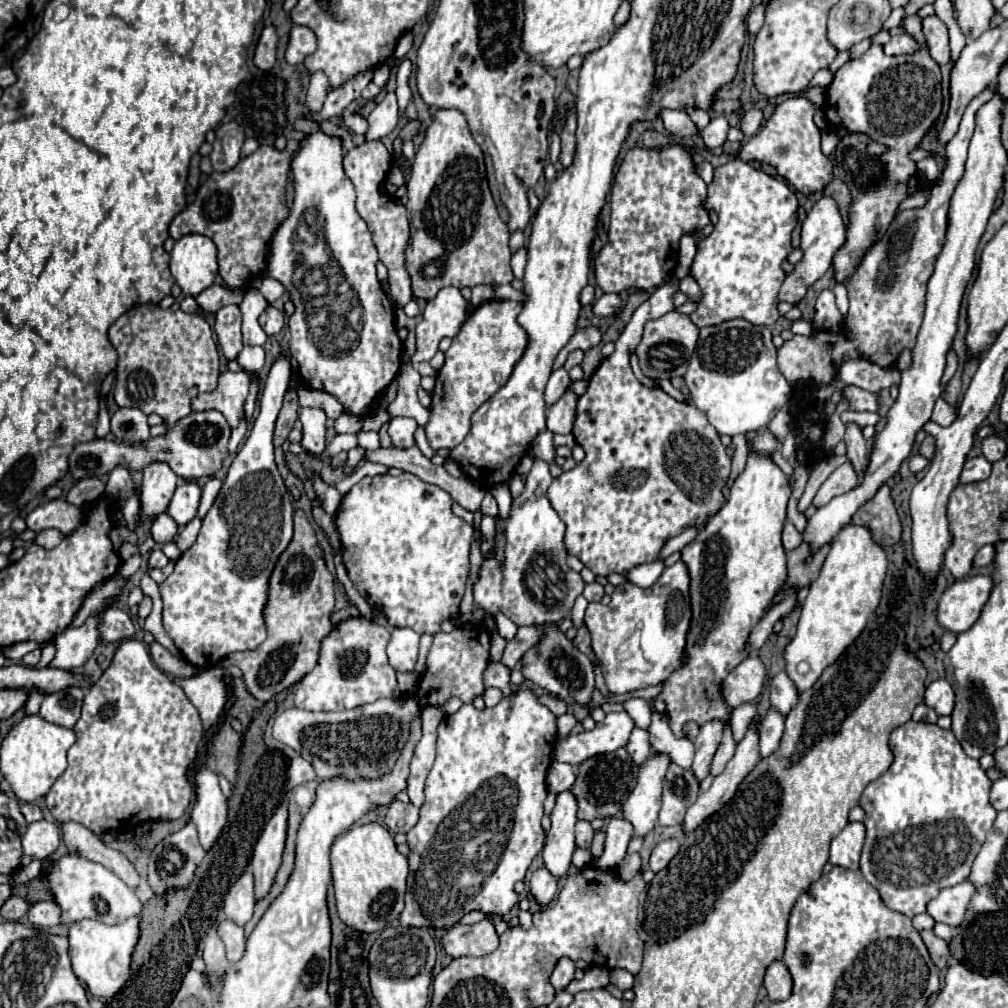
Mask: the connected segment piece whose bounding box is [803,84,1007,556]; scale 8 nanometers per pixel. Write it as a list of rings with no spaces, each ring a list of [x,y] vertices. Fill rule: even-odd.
[[[995,84],[995,94],[991,98],[991,102],[985,102],[979,110],[977,110],[977,116],[975,116],[975,134],[969,142],[969,156],[967,156],[967,162],[965,162],[965,174],[961,176],[961,180],[957,182],[955,186],[955,192],[951,196],[951,206],[949,206],[949,216],[947,216],[947,242],[937,258],[937,266],[935,266],[935,272],[929,280],[929,286],[927,286],[927,304],[925,304],[925,318],[923,318],[923,324],[921,324],[921,330],[919,330],[919,336],[917,336],[917,342],[913,346],[913,364],[911,368],[907,370],[901,370],[901,382],[899,382],[899,396],[895,400],[895,404],[889,408],[887,416],[885,416],[885,428],[881,428],[873,440],[873,450],[869,454],[869,466],[863,474],[863,480],[861,484],[857,484],[853,490],[849,490],[847,494],[841,494],[841,496],[835,496],[829,504],[817,508],[817,512],[807,520],[807,528],[803,532],[803,540],[809,544],[809,550],[811,550],[811,556],[825,544],[829,544],[837,532],[851,522],[853,514],[863,506],[867,504],[875,494],[877,490],[887,484],[889,478],[893,478],[899,468],[901,468],[901,462],[907,460],[911,456],[911,450],[913,450],[913,444],[915,444],[915,436],[917,432],[931,420],[931,412],[933,412],[933,406],[935,406],[935,400],[941,396],[941,376],[943,376],[943,370],[945,370],[945,358],[947,358],[947,352],[951,350],[951,344],[953,344],[953,338],[957,334],[957,320],[959,320],[959,310],[961,310],[961,300],[963,300],[963,294],[965,294],[965,288],[971,280],[971,274],[973,274],[973,268],[975,268],[975,250],[979,246],[979,240],[987,228],[987,220],[993,212],[993,202],[997,198],[997,192],[1001,190],[1003,186],[1003,172],[1005,172],[1005,166],[1007,166],[1007,152],[1003,150],[1003,144],[1001,144],[1001,124],[1003,124],[1003,110],[1005,110],[1005,98],[997,92],[997,84]]]

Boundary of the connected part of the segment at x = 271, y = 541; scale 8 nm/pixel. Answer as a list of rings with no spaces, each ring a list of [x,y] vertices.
[[[281,356],[275,360],[265,382],[265,390],[261,396],[261,412],[253,422],[245,446],[235,456],[217,500],[203,518],[203,526],[195,544],[181,554],[173,574],[159,586],[163,600],[163,628],[175,642],[179,652],[185,656],[185,660],[189,660],[197,668],[211,668],[211,664],[221,662],[231,652],[255,650],[267,636],[267,628],[263,622],[267,582],[277,558],[287,548],[293,536],[291,496],[273,460],[273,428],[289,386],[289,378],[291,364],[287,358]]]

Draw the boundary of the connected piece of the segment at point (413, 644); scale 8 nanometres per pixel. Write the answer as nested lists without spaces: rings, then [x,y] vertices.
[[[395,628],[387,646],[389,662],[395,670],[413,670],[419,654],[419,634],[411,628]]]

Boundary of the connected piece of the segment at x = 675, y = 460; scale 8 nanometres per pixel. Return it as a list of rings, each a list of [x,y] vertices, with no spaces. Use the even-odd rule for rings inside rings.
[[[677,278],[659,286],[649,300],[645,300],[621,332],[615,342],[615,352],[601,362],[591,378],[587,392],[579,398],[577,420],[573,436],[585,450],[583,462],[571,472],[561,474],[549,488],[549,500],[565,522],[565,546],[567,552],[577,556],[593,574],[609,576],[611,572],[627,572],[639,564],[647,564],[659,558],[663,544],[681,534],[689,526],[703,526],[705,520],[719,512],[725,504],[721,488],[731,472],[731,458],[725,454],[725,446],[719,440],[717,430],[699,414],[693,404],[673,400],[661,388],[645,388],[631,370],[631,352],[637,350],[643,326],[647,320],[661,318],[673,310],[673,292],[677,290]]]

